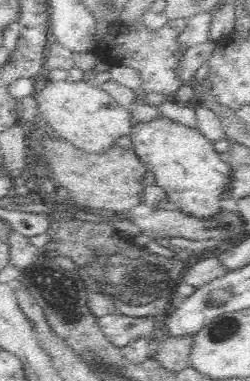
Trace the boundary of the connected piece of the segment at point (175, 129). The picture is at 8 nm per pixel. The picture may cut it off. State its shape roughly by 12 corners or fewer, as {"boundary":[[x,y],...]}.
{"boundary":[[132,125],[136,155],[173,207],[217,216],[231,169],[200,130]]}

